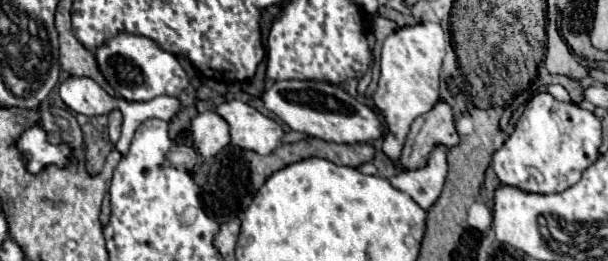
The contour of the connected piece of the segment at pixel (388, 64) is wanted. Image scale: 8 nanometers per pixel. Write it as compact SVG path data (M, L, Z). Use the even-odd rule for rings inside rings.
M419 23L413 27L401 27L391 33L381 51L381 77L377 91L373 93L375 107L387 121L387 135L383 137L383 151L397 161L411 123L421 113L427 113L439 99L441 63L445 57L445 35L439 23Z

